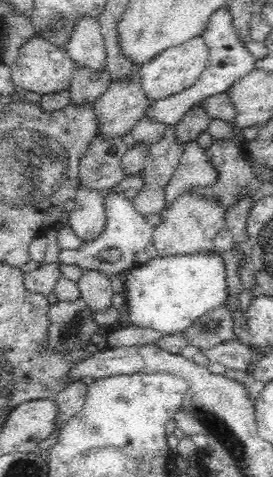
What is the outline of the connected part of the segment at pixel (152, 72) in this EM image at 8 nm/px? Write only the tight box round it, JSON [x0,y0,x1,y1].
[139,36,210,100]

